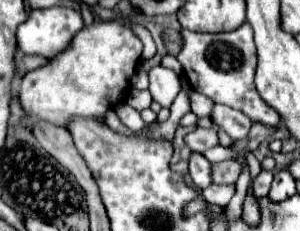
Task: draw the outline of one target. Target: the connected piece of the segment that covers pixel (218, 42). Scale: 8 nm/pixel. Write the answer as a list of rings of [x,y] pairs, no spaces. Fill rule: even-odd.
[[[244,22],[240,28],[222,34],[196,34],[182,30],[182,50],[176,56],[184,68],[184,76],[192,90],[206,94],[218,104],[226,104],[244,112],[252,122],[264,122],[268,126],[276,126],[280,116],[272,106],[268,106],[254,86],[256,72],[256,46],[252,26]]]

